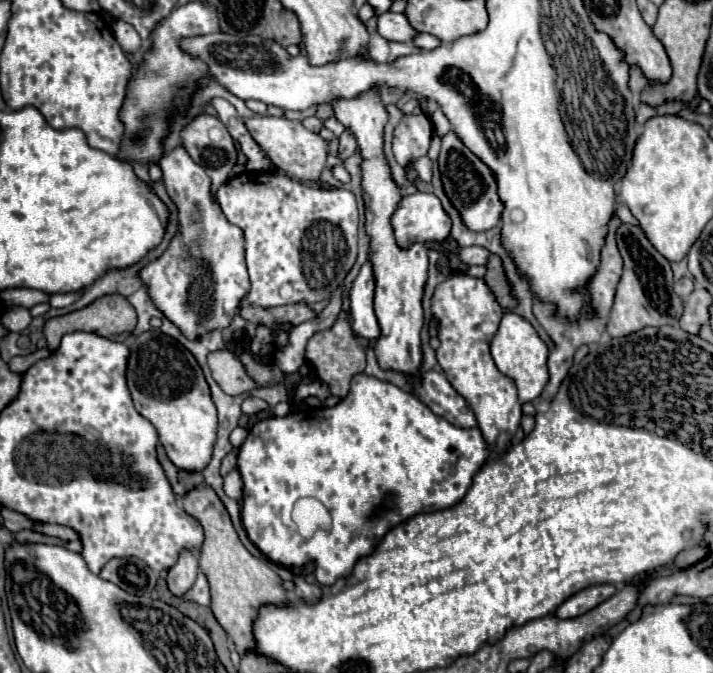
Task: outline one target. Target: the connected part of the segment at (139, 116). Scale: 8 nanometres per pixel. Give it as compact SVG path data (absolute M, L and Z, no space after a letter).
M188 2L182 8L176 8L168 18L164 18L156 30L152 32L152 48L150 52L142 54L140 70L128 84L128 98L122 108L122 122L126 126L122 138L122 152L118 158L134 162L158 162L162 156L160 138L166 134L166 114L174 106L180 112L188 106L188 96L194 90L198 78L208 76L208 68L204 62L184 54L178 48L178 40L184 36L198 36L198 34L212 34L218 32L218 18L210 6L202 2Z

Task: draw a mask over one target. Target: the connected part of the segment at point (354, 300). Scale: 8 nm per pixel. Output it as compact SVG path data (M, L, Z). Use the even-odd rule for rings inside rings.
M368 262L362 266L350 290L350 316L354 334L366 338L370 344L374 344L380 336L380 326L372 308L372 298L374 298L374 276L372 266Z

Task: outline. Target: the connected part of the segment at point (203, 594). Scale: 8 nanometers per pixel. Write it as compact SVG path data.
M200 572L200 578L196 578L194 586L182 596L184 602L196 602L200 606L208 606L210 604L210 594L208 594L208 582L206 576Z

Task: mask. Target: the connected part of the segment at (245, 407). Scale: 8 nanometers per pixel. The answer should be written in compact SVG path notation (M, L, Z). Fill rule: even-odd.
M248 396L246 400L244 400L244 404L242 404L242 412L244 414L258 414L258 412L262 412L262 410L266 410L266 402L264 400L260 400L260 398L254 398L254 396Z

